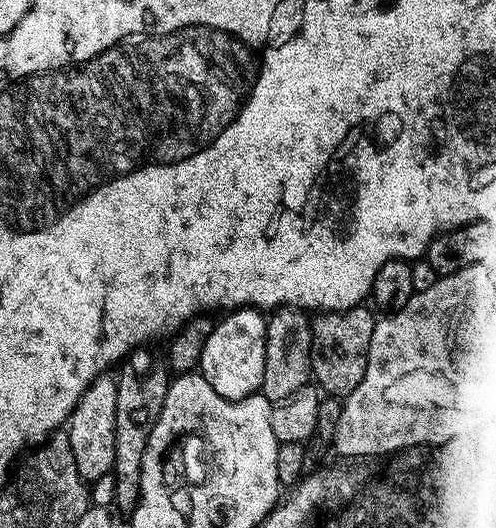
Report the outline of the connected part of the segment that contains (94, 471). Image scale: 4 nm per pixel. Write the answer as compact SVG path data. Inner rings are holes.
M103 372L95 381L87 387L86 392L77 400L77 404L71 409L71 416L65 423L65 436L63 436L68 454L71 455L71 468L80 483L90 484L108 469L111 465L111 453L113 452L113 404L117 396L118 373L107 374Z

